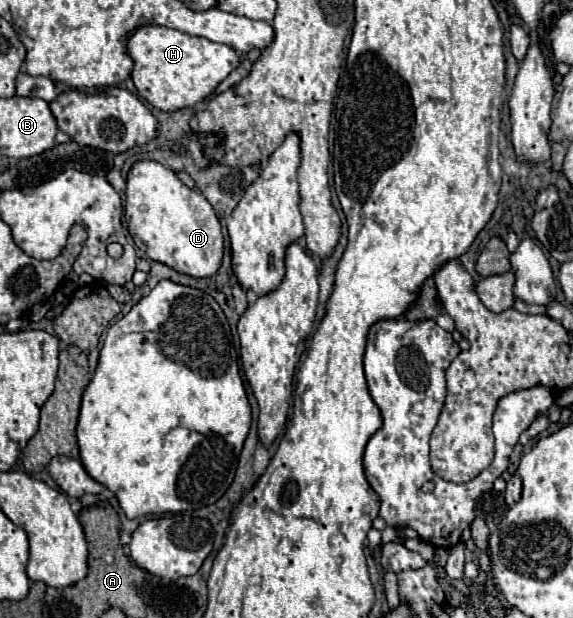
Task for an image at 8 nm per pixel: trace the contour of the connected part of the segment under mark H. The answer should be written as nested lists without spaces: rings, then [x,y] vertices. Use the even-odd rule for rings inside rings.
[[[160,25],[140,27],[128,41],[128,53],[134,59],[132,81],[138,93],[164,113],[188,109],[204,101],[240,65],[240,57],[232,47]]]

